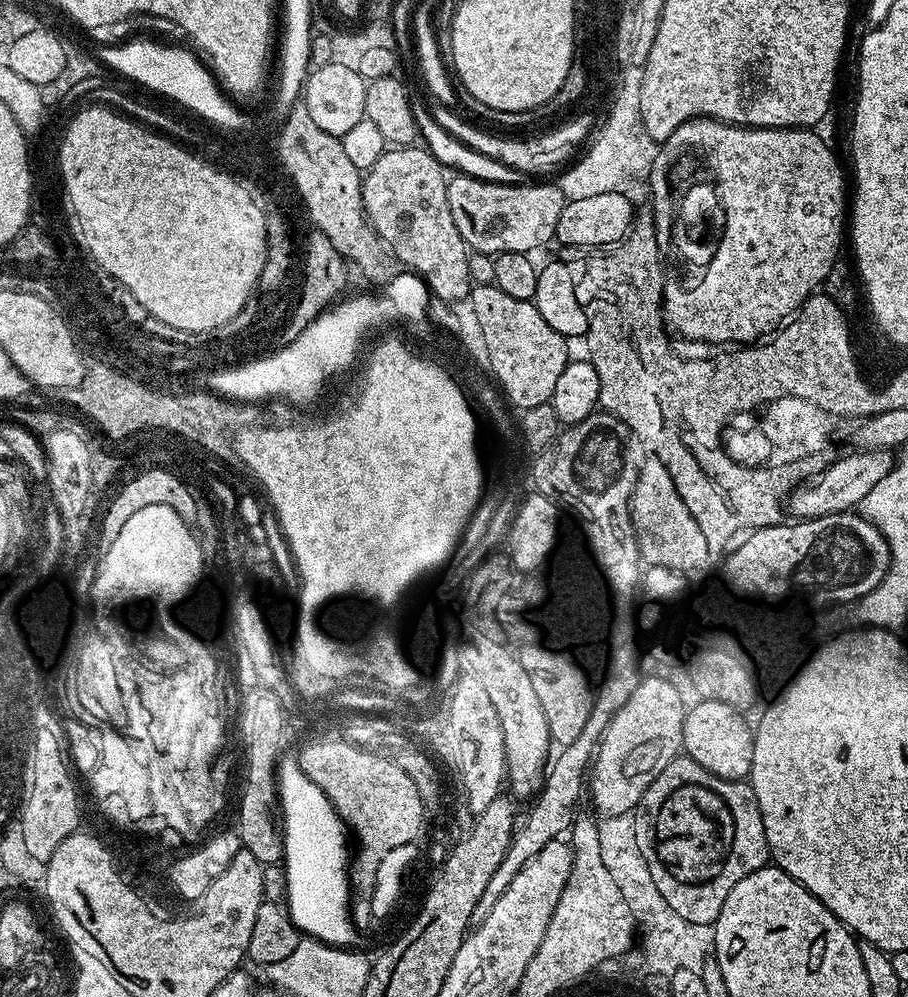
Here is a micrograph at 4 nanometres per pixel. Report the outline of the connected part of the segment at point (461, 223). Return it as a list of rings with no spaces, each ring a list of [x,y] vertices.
[[[456,174],[448,180],[448,201],[450,214],[454,214],[454,226],[462,234],[464,243],[473,253],[499,254],[502,252],[527,252],[540,248],[556,235],[558,218],[565,206],[562,190],[552,184],[490,184],[486,180],[476,180],[473,176]]]

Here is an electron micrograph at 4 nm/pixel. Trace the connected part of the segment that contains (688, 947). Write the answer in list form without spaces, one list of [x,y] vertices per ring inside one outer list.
[[[604,822],[600,824],[600,845],[604,853],[602,854],[602,862],[606,862],[606,870],[610,870],[610,875],[614,877],[614,882],[618,882],[618,890],[622,890],[622,898],[626,898],[626,906],[630,906],[632,917],[636,919],[636,927],[642,933],[642,940],[644,936],[644,968],[654,974],[664,974],[672,976],[674,970],[694,970],[695,972],[702,972],[704,968],[704,961],[709,959],[710,953],[714,948],[714,928],[711,924],[691,924],[686,922],[686,918],[681,918],[679,914],[674,914],[674,910],[670,910],[670,906],[666,906],[666,898],[662,898],[662,894],[658,894],[658,886],[654,886],[654,878],[650,878],[650,870],[646,866],[646,858],[642,858],[642,854],[636,850],[636,839],[630,830],[616,833],[612,832],[611,823]]]

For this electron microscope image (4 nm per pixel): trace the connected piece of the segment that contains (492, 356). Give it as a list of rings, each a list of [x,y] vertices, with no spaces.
[[[495,283],[475,285],[470,301],[486,338],[486,363],[492,367],[495,383],[506,400],[508,395],[518,410],[551,401],[554,386],[570,359],[569,341],[538,314],[533,301],[510,298]]]

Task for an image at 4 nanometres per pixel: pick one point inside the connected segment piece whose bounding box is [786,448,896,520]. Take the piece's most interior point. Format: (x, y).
(841, 487)

